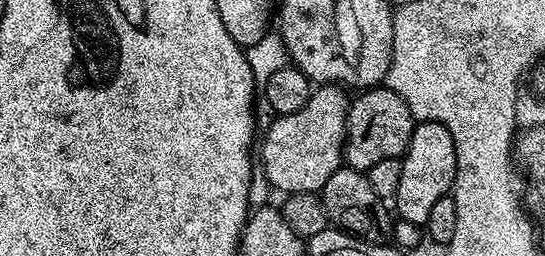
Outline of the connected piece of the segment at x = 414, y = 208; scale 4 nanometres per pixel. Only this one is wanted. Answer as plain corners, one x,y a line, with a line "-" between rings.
435,121
417,122
401,162
400,187
396,198
397,216
408,223
425,226
433,205
441,197
447,196
454,187
456,147
452,143
452,135
448,127

